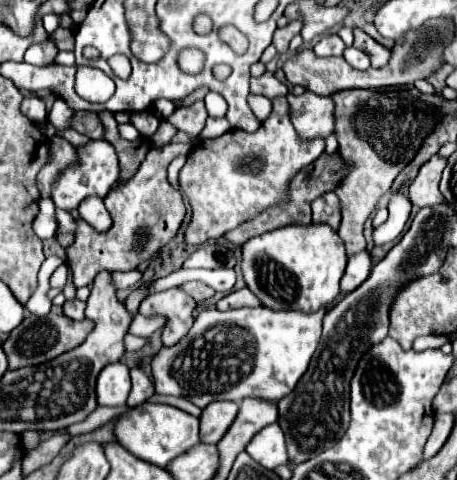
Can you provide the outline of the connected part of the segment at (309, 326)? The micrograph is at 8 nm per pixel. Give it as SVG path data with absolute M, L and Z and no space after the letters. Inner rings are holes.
M242 307L236 311L202 309L184 337L172 347L162 347L152 359L156 393L186 397L200 409L212 401L236 401L246 397L282 399L298 383L322 335L326 309L300 313L294 309L272 311L266 307Z

